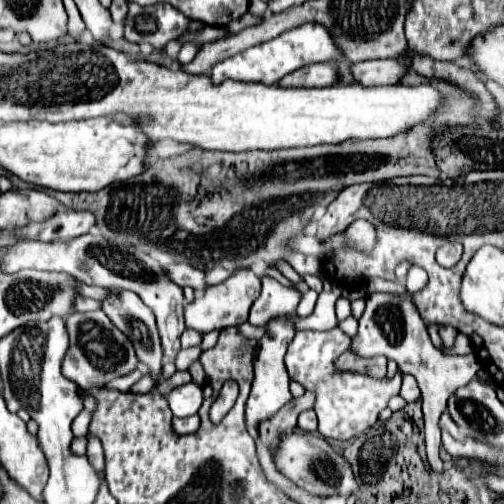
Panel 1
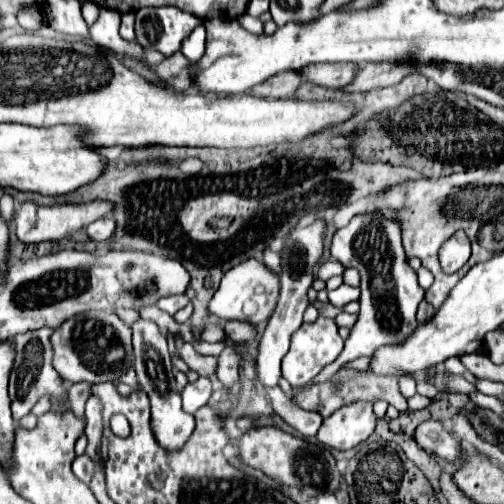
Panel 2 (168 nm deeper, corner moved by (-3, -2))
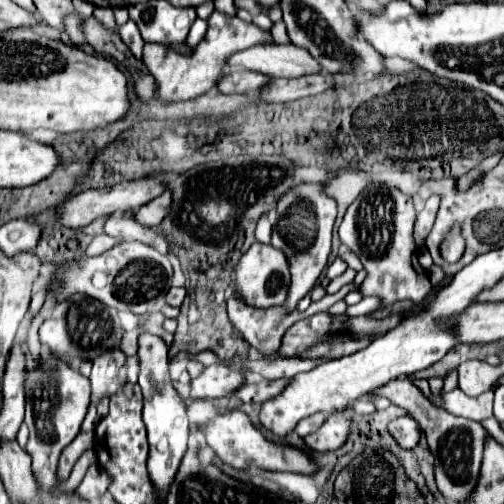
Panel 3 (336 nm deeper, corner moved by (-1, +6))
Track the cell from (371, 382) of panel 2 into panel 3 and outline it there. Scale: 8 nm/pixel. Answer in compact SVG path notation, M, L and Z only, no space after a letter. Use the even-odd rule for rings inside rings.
M398 378L378 390L374 390L370 396L386 396L392 400L392 404L404 408L408 416L412 416L418 426L422 428L430 452L434 456L434 472L436 472L436 484L438 490L444 494L444 498L462 502L466 498L466 492L474 486L474 480L478 478L478 468L482 464L482 448L484 448L484 428L480 428L480 422L468 420L468 418L458 418L448 414L446 410L432 406L430 400L406 378Z

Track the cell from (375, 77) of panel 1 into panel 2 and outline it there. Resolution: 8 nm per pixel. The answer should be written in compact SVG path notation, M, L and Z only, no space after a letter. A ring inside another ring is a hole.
M318 64L316 68L306 68L304 76L308 82L326 88L346 88L356 78L360 66L358 64Z

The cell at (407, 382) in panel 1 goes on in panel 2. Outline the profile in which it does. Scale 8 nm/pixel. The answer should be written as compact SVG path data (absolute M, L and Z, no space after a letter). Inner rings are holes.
M408 374L408 376L416 380L418 394L422 394L422 396L428 396L428 398L434 398L434 396L438 394L436 386L434 386L434 384L430 384L430 382L426 382L426 380L424 380L424 376L422 376L422 378L420 378L420 374Z

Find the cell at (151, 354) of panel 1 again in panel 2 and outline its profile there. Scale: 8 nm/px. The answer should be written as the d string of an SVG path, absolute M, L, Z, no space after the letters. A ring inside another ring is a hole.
M136 320L132 326L132 344L134 344L134 366L136 366L136 376L138 384L150 398L152 406L152 428L158 444L168 450L182 448L184 442L192 436L196 422L192 414L182 412L180 404L180 392L176 388L176 380L172 374L172 362L168 354L168 342L166 336L160 332L160 328L152 320Z

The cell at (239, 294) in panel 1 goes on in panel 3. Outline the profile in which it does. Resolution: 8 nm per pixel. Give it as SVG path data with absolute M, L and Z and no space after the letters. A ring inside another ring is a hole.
M254 242L250 250L240 258L240 262L234 268L234 282L236 290L246 300L246 304L256 308L270 308L270 306L282 306L288 296L290 288L290 270L288 260L282 250L274 248L272 244Z

